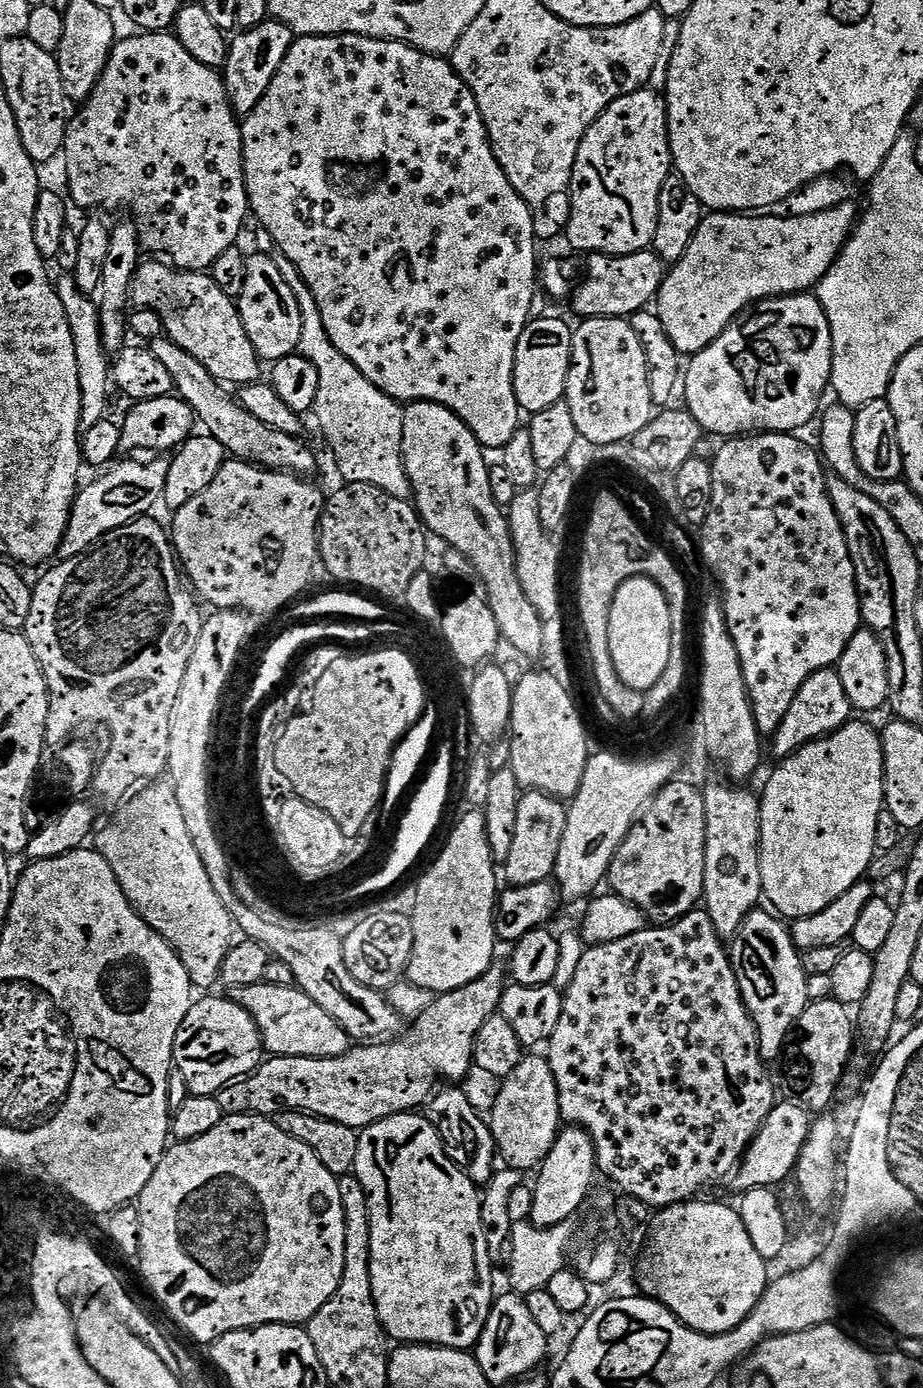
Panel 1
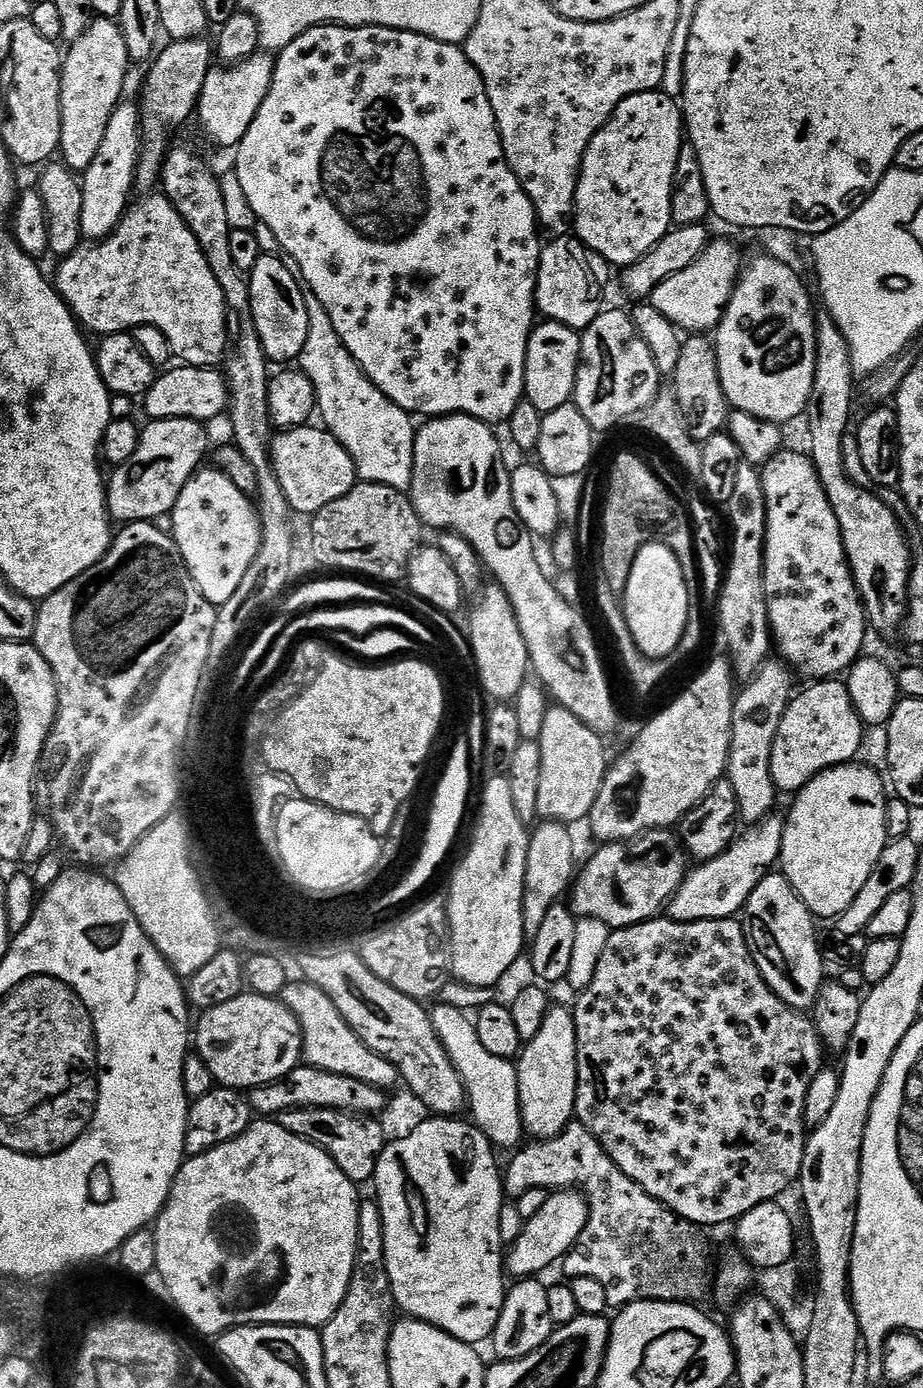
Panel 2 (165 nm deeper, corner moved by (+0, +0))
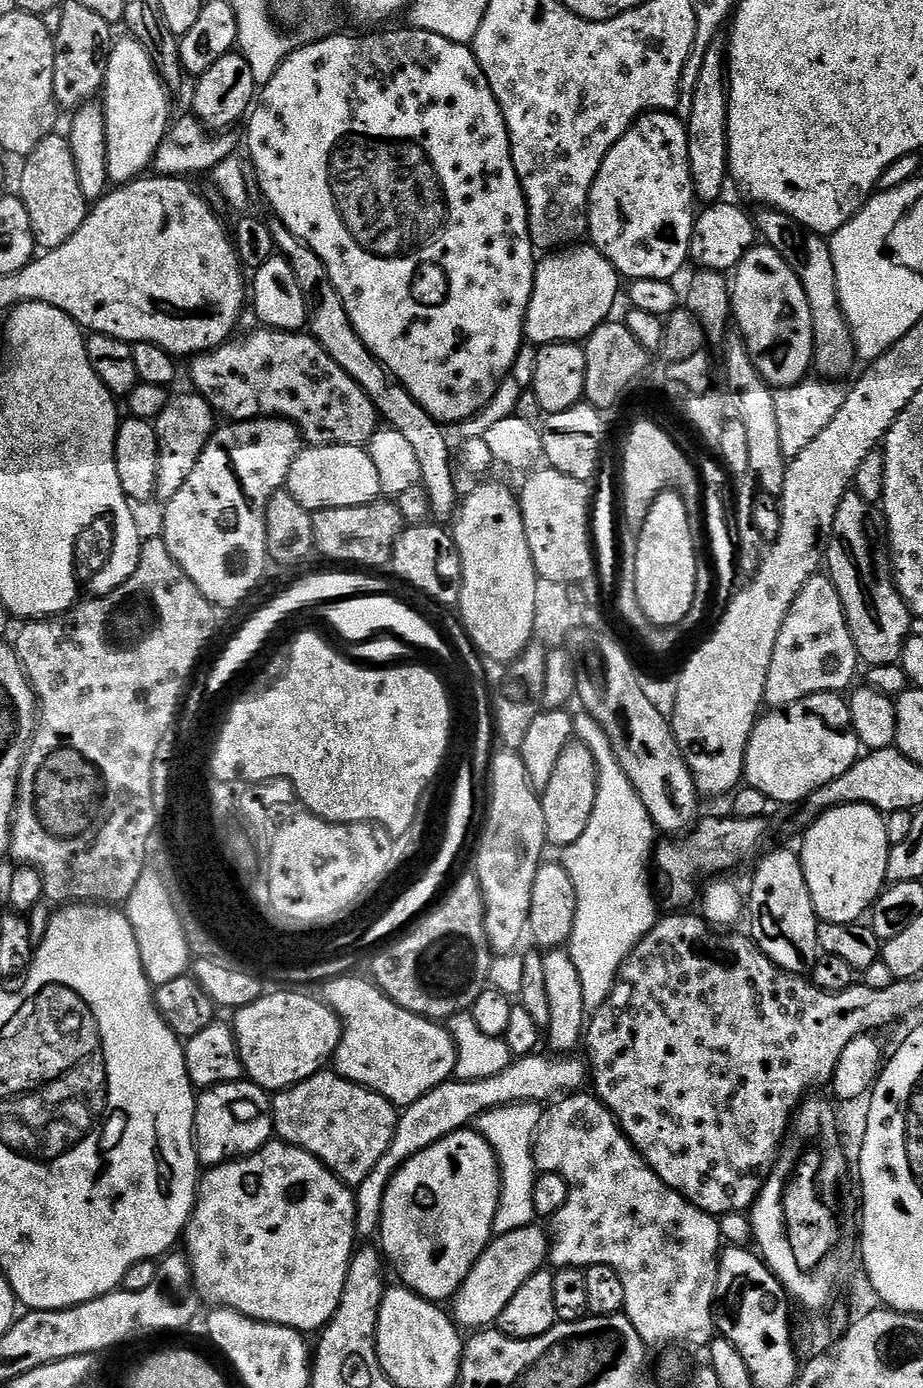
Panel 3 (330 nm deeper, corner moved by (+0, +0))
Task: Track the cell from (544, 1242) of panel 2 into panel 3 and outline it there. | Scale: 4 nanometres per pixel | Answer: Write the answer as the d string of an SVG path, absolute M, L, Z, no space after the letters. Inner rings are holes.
M537 1226L519 1228L510 1234L496 1236L487 1250L474 1262L470 1274L462 1282L450 1304L450 1312L461 1329L484 1330L499 1321L502 1310L522 1290L534 1273L541 1271L548 1260L550 1236Z

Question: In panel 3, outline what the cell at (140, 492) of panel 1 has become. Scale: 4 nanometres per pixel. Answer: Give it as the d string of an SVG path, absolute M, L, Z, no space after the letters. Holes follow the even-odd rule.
M189 392L180 396L173 395L162 414L156 417L155 434L159 444L158 478L156 479L155 497L162 502L174 498L185 485L190 473L197 465L215 429L216 411L204 396L197 392Z

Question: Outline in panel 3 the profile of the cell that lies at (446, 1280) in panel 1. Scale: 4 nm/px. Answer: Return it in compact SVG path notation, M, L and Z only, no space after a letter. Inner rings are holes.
M459 1128L454 1134L414 1154L396 1171L384 1195L378 1233L379 1247L387 1263L396 1267L400 1275L399 1283L403 1287L411 1288L426 1300L451 1301L470 1274L474 1262L478 1262L494 1239L484 1208L492 1208L496 1212L499 1205L500 1163L496 1160L496 1152L478 1130Z

